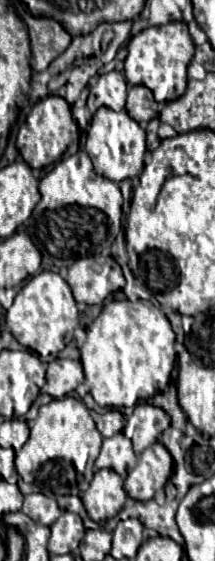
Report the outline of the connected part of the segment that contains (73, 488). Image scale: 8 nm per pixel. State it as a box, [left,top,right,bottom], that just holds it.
[16,397,102,497]

